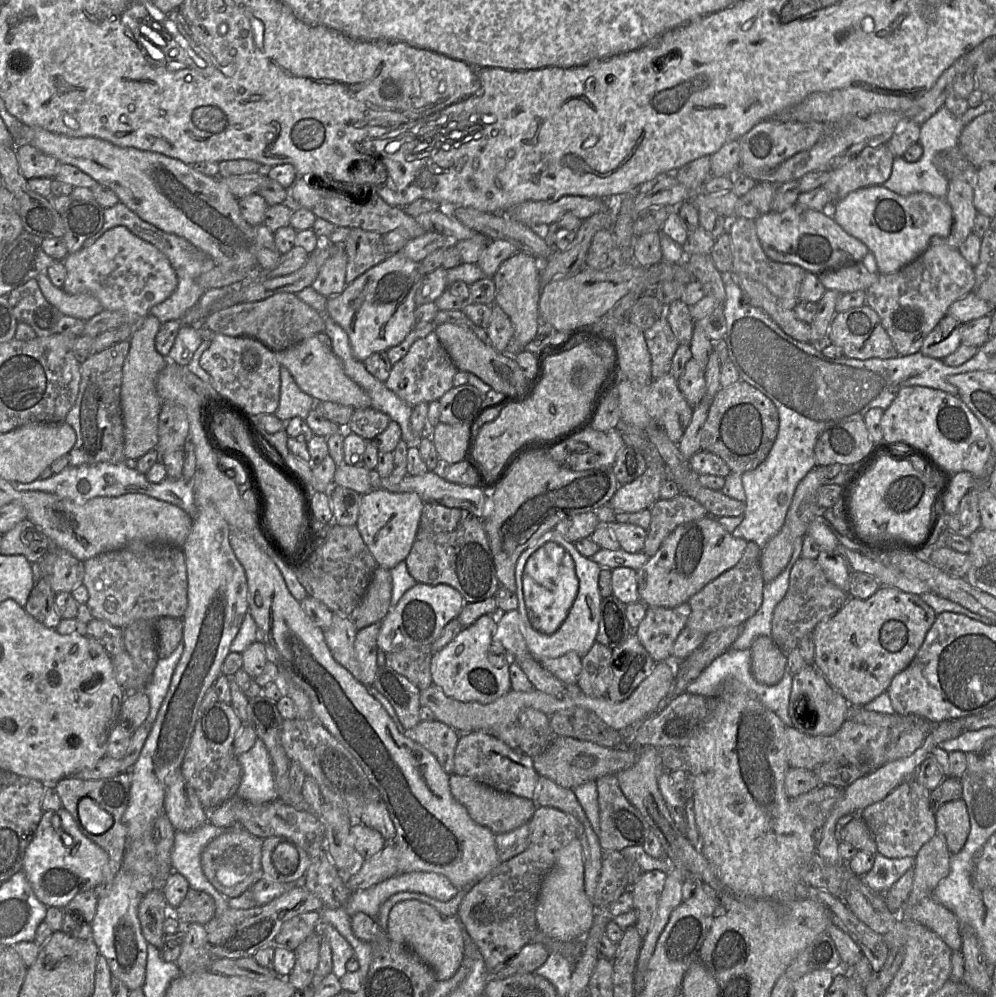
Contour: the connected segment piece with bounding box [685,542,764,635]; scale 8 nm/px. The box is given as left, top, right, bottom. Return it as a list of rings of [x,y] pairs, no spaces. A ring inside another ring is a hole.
[[[748,542],[739,562],[704,586],[689,600],[691,609],[685,627],[710,634],[730,626],[742,625],[760,608],[763,600],[764,580],[760,566],[761,548],[755,542]]]

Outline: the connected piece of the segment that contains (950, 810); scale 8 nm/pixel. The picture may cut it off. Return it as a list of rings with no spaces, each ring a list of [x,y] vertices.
[[[962,798],[947,802],[935,811],[937,833],[942,835],[951,855],[964,846],[969,830],[970,819],[967,806]]]

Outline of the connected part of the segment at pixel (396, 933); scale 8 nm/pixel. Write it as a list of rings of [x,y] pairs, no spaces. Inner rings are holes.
[[[418,900],[401,901],[392,907],[387,934],[391,940],[407,947],[429,965],[438,981],[453,977],[464,958],[464,941],[457,918],[445,916],[435,907]]]

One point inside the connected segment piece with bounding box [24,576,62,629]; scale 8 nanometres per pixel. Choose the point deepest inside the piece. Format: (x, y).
(40, 605)

